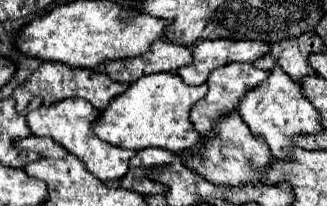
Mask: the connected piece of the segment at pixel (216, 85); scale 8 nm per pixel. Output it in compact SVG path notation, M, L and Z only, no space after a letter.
M229 63L229 65L223 65L223 67L217 67L213 73L211 73L211 79L207 79L209 83L209 93L205 99L201 99L193 109L191 109L191 121L195 123L195 129L201 133L201 137L205 139L213 139L215 137L215 131L213 127L217 125L217 121L233 111L239 109L239 103L241 99L247 95L247 91L259 87L263 81L269 79L269 73L267 71L261 71L257 69L253 63Z

